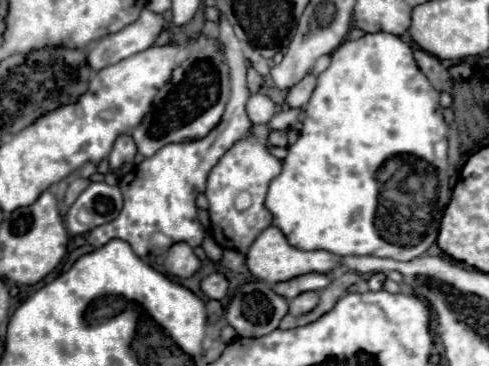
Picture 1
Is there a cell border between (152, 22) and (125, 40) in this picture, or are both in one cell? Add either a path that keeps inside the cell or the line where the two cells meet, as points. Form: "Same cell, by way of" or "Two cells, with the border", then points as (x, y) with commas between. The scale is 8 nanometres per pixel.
Same cell, by way of (140, 34)

